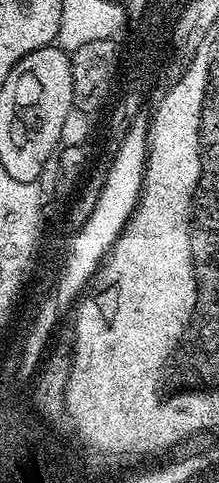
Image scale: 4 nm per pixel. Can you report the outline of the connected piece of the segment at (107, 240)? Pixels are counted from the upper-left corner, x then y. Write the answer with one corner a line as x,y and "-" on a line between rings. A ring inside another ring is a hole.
139,120
131,131
126,131
128,138
121,147
114,161
106,166
105,181
101,194
98,195
89,218
81,225
70,245
70,273
77,277
91,278
107,257
112,245
120,238
120,232
132,218
132,212
140,202
140,189
144,185
144,167
148,164
148,126
149,120

